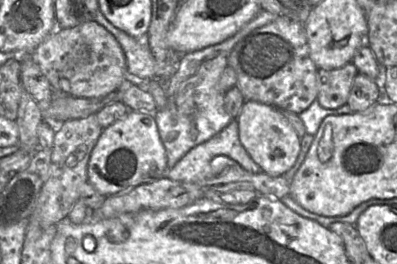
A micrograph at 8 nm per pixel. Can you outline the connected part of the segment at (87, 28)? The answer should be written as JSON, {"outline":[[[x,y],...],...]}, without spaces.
{"outline":[[[82,20],[70,29],[57,27],[31,52],[31,59],[50,82],[54,94],[59,92],[60,80],[64,78],[70,83],[67,94],[76,98],[105,97],[118,90],[128,75],[121,45],[108,30],[92,20]]]}

